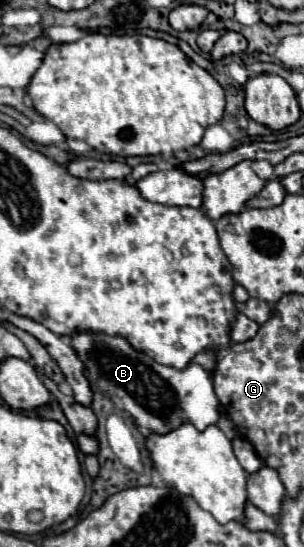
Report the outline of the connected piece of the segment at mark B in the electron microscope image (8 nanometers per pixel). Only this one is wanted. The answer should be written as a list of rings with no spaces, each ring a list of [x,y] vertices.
[[[75,330],[69,338],[71,348],[85,366],[85,374],[91,384],[95,384],[103,394],[113,394],[119,398],[125,412],[129,412],[139,426],[165,434],[177,428],[181,422],[189,420],[197,430],[205,430],[209,424],[219,420],[219,400],[213,392],[211,374],[199,364],[189,364],[183,370],[173,366],[163,366],[149,358],[147,354],[131,348],[125,338],[109,334],[91,334]]]

